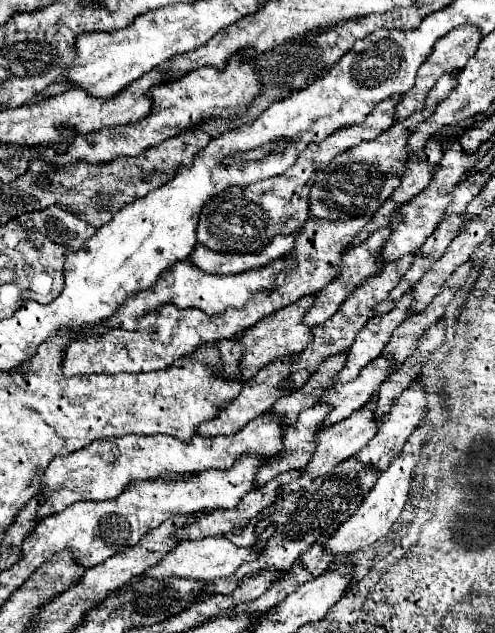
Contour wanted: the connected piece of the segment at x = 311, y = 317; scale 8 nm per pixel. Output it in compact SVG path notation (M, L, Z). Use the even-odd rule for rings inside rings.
M388 228L376 230L376 232L374 232L370 238L366 238L362 244L354 246L350 252L344 252L344 256L342 256L342 266L340 266L338 276L336 276L328 286L324 286L324 288L316 294L314 304L306 310L306 314L304 314L304 318L302 318L302 324L304 324L306 328L312 328L312 326L324 322L326 318L330 318L330 316L338 310L338 306L346 300L346 296L348 296L362 280L366 280L368 276L380 272L380 266L376 266L376 258L378 258L378 250L384 246L384 242L386 242L388 236L390 236L390 230L388 230Z

